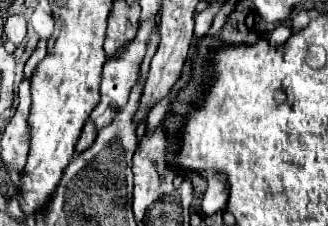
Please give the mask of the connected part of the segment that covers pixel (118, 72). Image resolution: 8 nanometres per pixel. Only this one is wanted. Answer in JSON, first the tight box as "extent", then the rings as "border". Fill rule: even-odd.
{"extent":[91,18,157,128],"border":[[[151,18],[149,22],[143,22],[137,30],[137,36],[119,56],[113,56],[103,66],[103,80],[101,80],[101,100],[97,108],[91,112],[91,120],[97,128],[103,124],[109,124],[115,116],[115,112],[127,104],[131,86],[137,80],[139,64],[147,50],[147,38],[151,34],[151,28],[155,26],[157,18]]]}

